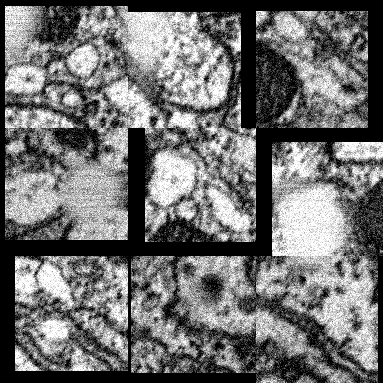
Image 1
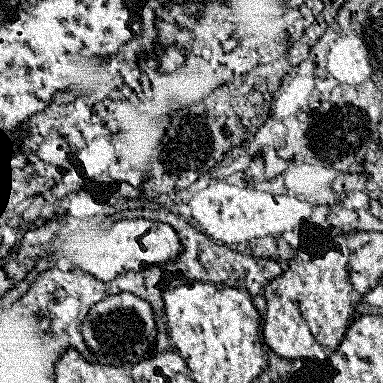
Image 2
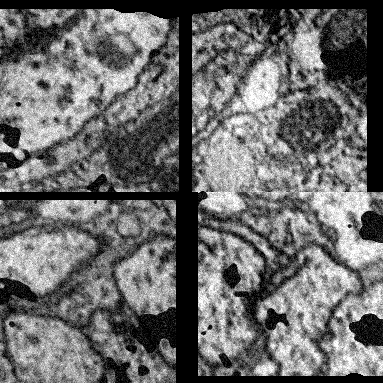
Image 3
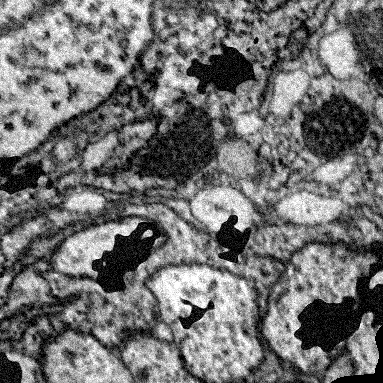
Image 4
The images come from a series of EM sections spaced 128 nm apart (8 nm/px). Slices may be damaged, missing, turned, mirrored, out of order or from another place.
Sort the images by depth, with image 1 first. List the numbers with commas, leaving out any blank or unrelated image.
1, 2, 4, 3

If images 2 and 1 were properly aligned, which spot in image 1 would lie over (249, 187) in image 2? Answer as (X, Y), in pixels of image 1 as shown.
(10, 171)

